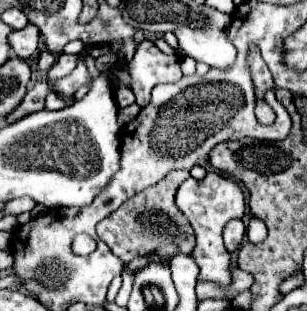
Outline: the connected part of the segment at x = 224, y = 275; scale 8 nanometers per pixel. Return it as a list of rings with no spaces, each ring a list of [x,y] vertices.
[[[207,173],[205,179],[201,179],[201,181],[189,177],[179,187],[175,203],[183,211],[183,215],[191,221],[195,237],[197,237],[197,247],[193,251],[193,259],[201,269],[199,279],[215,281],[219,285],[229,283],[231,281],[231,271],[229,271],[231,255],[223,245],[221,231],[227,221],[245,215],[245,197],[243,197],[243,191],[239,189],[239,185],[219,173]]]

